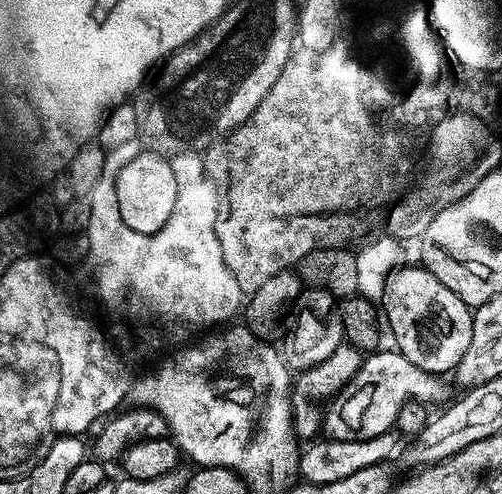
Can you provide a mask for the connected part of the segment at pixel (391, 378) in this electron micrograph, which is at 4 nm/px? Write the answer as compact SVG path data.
M377 352L363 361L355 378L341 392L337 392L327 405L322 416L322 432L329 440L369 440L383 432L393 431L396 419L404 408L404 403L413 396L416 400L424 400L436 388L437 377L431 372L423 372L420 365L410 362L400 353Z

